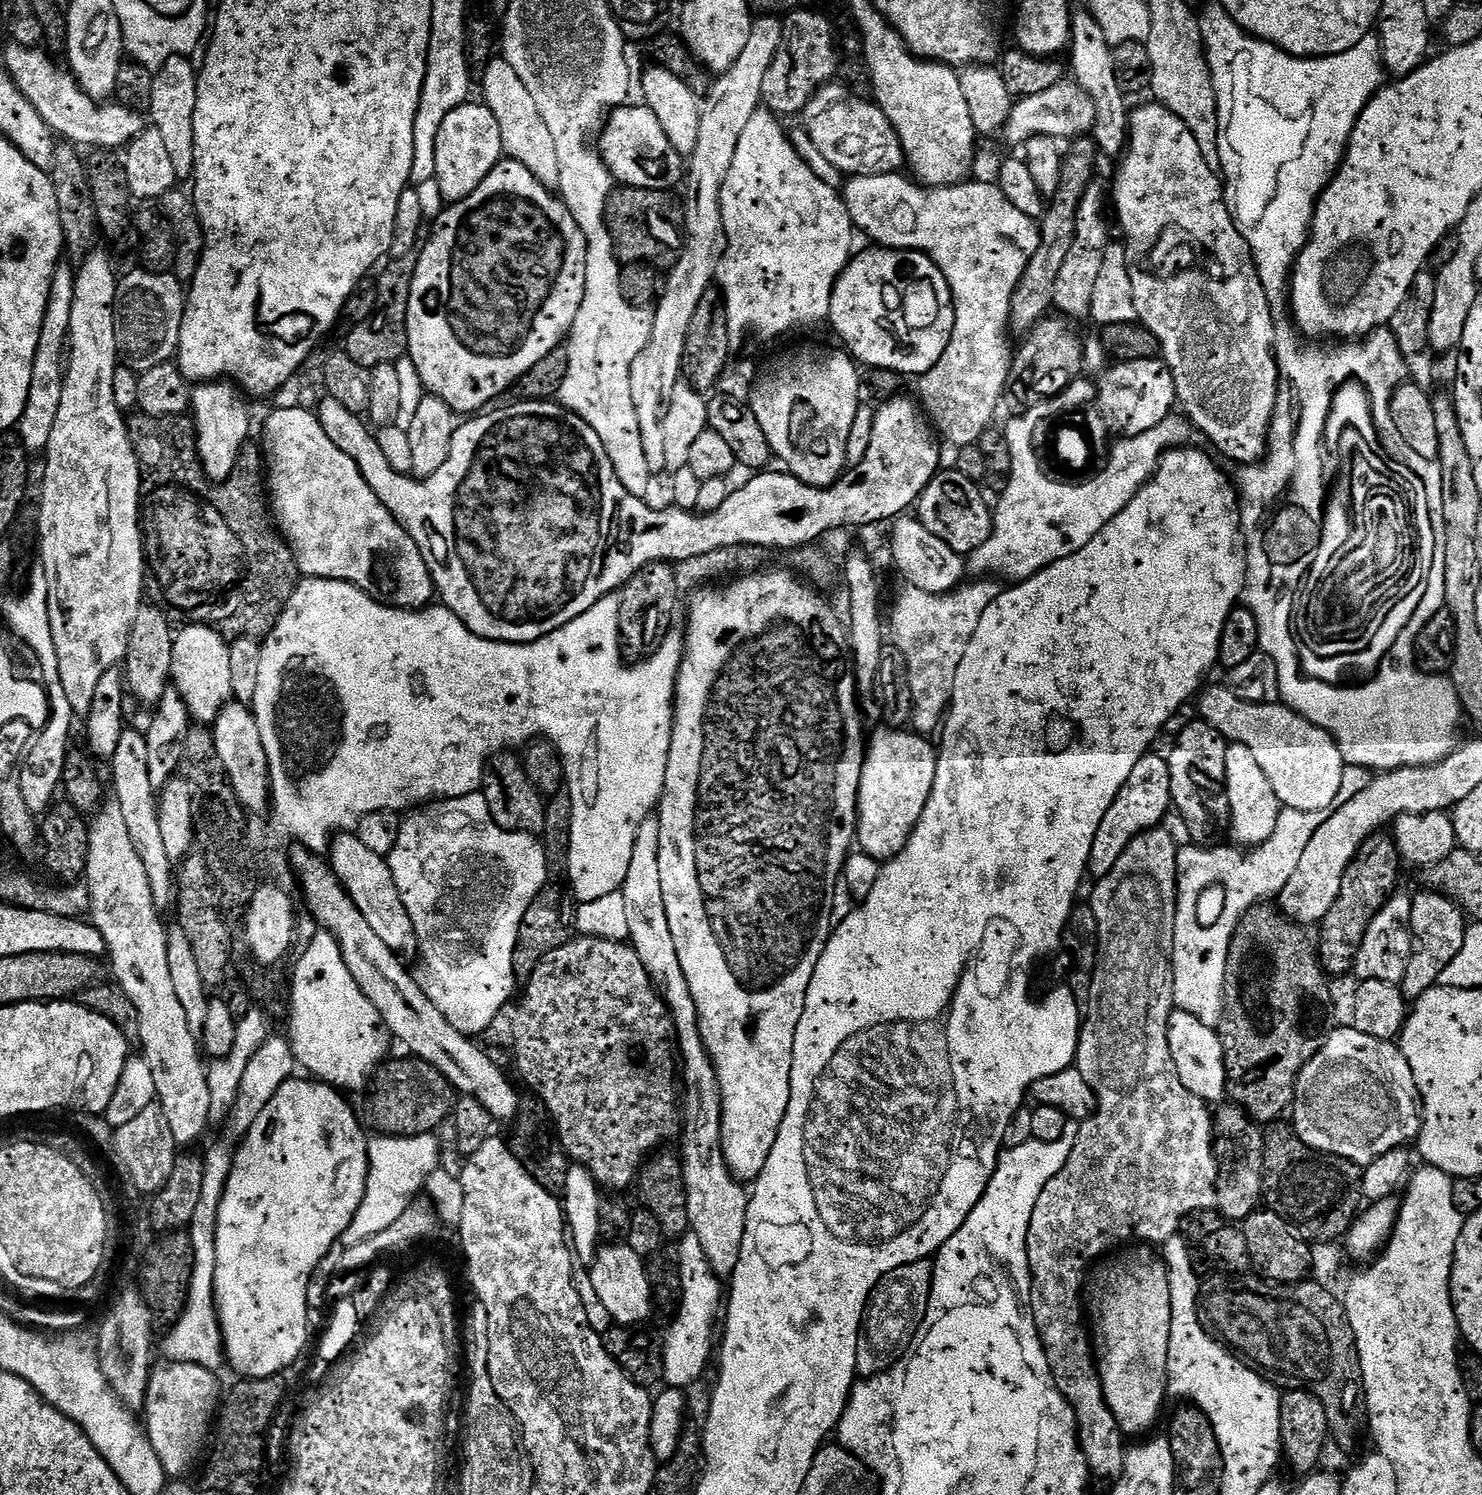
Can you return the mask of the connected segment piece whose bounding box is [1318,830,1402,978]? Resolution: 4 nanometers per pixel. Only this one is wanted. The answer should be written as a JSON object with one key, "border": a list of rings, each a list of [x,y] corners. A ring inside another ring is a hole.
{"border":[[[1384,830],[1375,832],[1373,836],[1366,838],[1366,842],[1362,842],[1358,854],[1354,854],[1350,866],[1346,866],[1342,874],[1342,890],[1338,890],[1338,898],[1334,898],[1334,906],[1330,906],[1319,929],[1320,966],[1329,977],[1353,971],[1356,955],[1362,946],[1362,938],[1366,938],[1370,922],[1374,922],[1376,915],[1384,909],[1384,903],[1391,900],[1397,891],[1396,883],[1400,880],[1402,861],[1393,837],[1386,833]]]}

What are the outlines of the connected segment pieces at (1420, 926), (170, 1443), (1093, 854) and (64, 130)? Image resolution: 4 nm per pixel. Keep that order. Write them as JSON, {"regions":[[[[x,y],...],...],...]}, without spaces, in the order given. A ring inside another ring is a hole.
{"regions":[[[[1423,891],[1412,896],[1410,931],[1414,947],[1402,981],[1404,998],[1409,1002],[1415,1002],[1419,996],[1426,994],[1426,990],[1437,987],[1439,975],[1462,950],[1466,929],[1466,913],[1456,901],[1445,896],[1443,892]]],[[[169,1363],[168,1368],[157,1367],[153,1371],[152,1377],[148,1379],[148,1393],[144,1399],[142,1409],[143,1419],[146,1421],[146,1435],[148,1441],[154,1446],[158,1458],[162,1462],[165,1473],[172,1478],[180,1478],[184,1471],[196,1460],[196,1455],[200,1452],[200,1447],[205,1444],[210,1436],[210,1429],[214,1424],[214,1417],[218,1412],[218,1405],[222,1400],[222,1388],[217,1373],[211,1372],[209,1368],[204,1368],[201,1364],[173,1364]]],[[[1149,754],[1140,759],[1134,766],[1130,778],[1126,778],[1126,786],[1114,798],[1110,810],[1106,810],[1106,818],[1102,818],[1102,826],[1098,826],[1098,834],[1094,834],[1094,846],[1090,846],[1087,875],[1099,878],[1114,870],[1114,862],[1122,858],[1126,846],[1138,838],[1138,834],[1149,832],[1151,828],[1163,825],[1164,815],[1173,807],[1172,787],[1170,786],[1170,766],[1163,755]]],[[[9,43],[4,52],[3,67],[18,86],[20,93],[38,110],[38,114],[57,137],[74,146],[85,144],[92,150],[127,149],[146,130],[146,120],[139,111],[119,102],[97,102],[80,88],[79,81],[67,67],[55,64],[44,53],[43,47],[27,48],[21,44]]]]}

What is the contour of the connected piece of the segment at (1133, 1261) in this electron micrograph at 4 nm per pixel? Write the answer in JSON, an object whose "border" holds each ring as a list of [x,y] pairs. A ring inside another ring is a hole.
{"border":[[[1128,1246],[1116,1255],[1108,1258],[1113,1260],[1105,1259],[1099,1265],[1101,1268],[1096,1273],[1093,1271],[1087,1281],[1086,1316],[1090,1321],[1090,1339],[1094,1345],[1106,1402],[1114,1418],[1118,1418],[1118,1426],[1124,1431],[1125,1437],[1132,1438],[1146,1431],[1159,1418],[1168,1396],[1168,1339],[1172,1317],[1170,1282],[1168,1266],[1155,1247]]]}

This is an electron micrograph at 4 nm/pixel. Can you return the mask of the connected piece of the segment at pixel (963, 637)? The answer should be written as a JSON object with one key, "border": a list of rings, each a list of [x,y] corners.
{"border":[[[976,578],[971,582],[973,584],[965,583],[942,596],[908,586],[896,600],[890,636],[900,640],[899,655],[908,665],[908,682],[914,689],[914,728],[917,733],[928,734],[931,728],[941,727],[942,717],[952,703],[954,678],[958,678],[962,654],[966,654],[974,630],[978,630],[978,618],[986,614],[986,606],[990,606],[1002,591],[1001,585],[996,585],[999,583],[992,578]]]}

